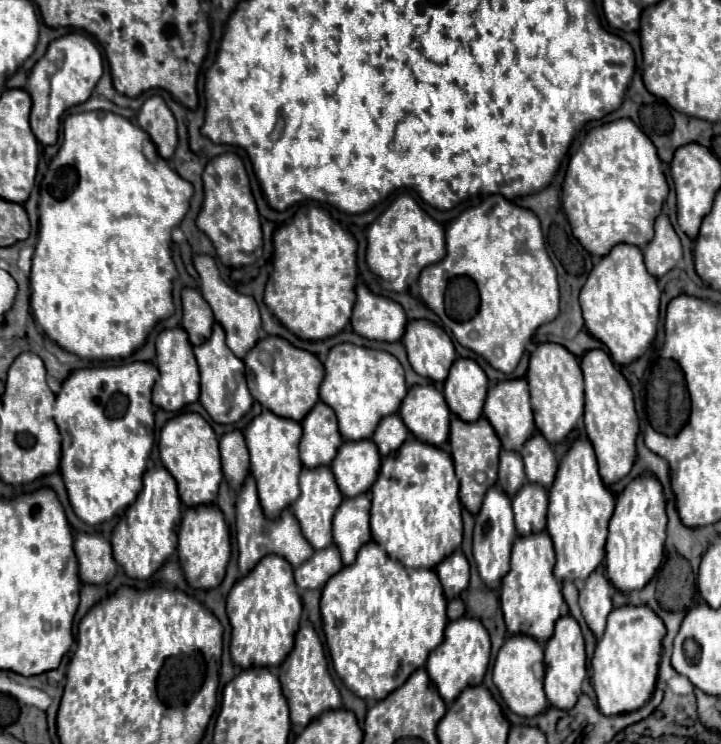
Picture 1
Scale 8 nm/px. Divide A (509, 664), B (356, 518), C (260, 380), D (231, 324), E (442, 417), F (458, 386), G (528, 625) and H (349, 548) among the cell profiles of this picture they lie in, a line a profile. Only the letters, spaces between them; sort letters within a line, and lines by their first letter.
A
B H
C
D
E
F
G

